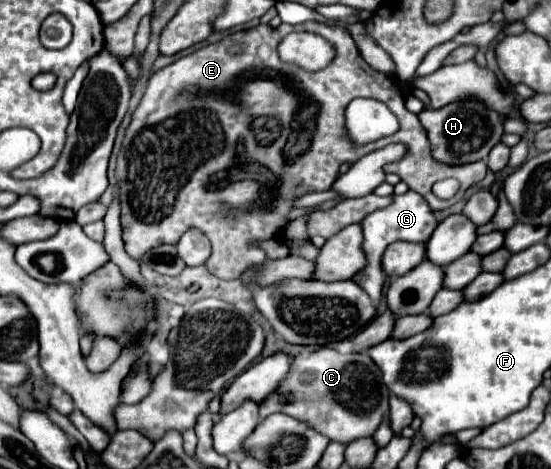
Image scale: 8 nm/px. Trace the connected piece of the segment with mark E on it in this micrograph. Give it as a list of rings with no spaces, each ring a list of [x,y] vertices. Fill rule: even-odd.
[[[310,20],[294,26],[258,26],[228,34],[218,44],[204,46],[194,54],[184,56],[174,64],[154,72],[148,80],[148,88],[138,108],[132,114],[132,122],[126,128],[122,148],[116,158],[116,180],[120,188],[118,200],[122,206],[120,220],[126,252],[134,260],[138,260],[142,254],[146,254],[146,250],[160,244],[176,244],[186,230],[198,228],[202,230],[202,234],[208,236],[212,244],[212,256],[206,260],[204,266],[222,280],[234,280],[248,266],[266,260],[266,252],[260,250],[256,242],[272,240],[280,234],[284,236],[284,230],[290,224],[288,214],[294,210],[294,200],[298,198],[298,188],[302,188],[304,194],[330,190],[342,164],[354,164],[368,152],[382,148],[390,142],[406,144],[408,156],[404,156],[396,164],[388,164],[384,170],[398,174],[414,192],[426,198],[432,210],[444,210],[456,204],[472,184],[482,182],[486,176],[486,164],[482,160],[472,164],[460,164],[458,174],[454,174],[454,166],[438,162],[432,156],[428,134],[418,122],[418,116],[406,110],[404,98],[394,88],[394,80],[366,64],[354,38],[346,28],[326,26],[322,22]],[[290,30],[318,32],[336,46],[336,58],[330,62],[330,66],[318,72],[306,72],[280,62],[276,46],[286,34],[290,34]],[[354,98],[374,98],[384,102],[398,116],[400,130],[388,138],[368,144],[350,142],[344,130],[344,112],[348,102]],[[444,178],[456,178],[460,182],[458,194],[450,200],[440,200],[432,194],[432,184]]]

